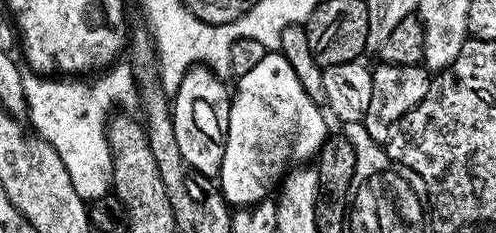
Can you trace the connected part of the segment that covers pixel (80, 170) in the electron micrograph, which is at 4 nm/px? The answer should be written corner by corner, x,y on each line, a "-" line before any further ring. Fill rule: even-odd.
130,65
110,67
108,74
95,78
92,82
54,82
51,76
40,76
35,72
23,75
23,89
27,91
27,114
35,127
34,133
44,138
61,156
65,172
69,174
99,174
103,162
112,160
107,143
107,109
115,98
123,98
132,93
136,85
135,72

